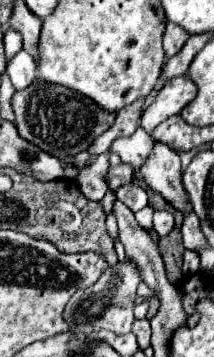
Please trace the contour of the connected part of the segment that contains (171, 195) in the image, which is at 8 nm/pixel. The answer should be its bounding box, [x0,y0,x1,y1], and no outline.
[141,142,193,214]

